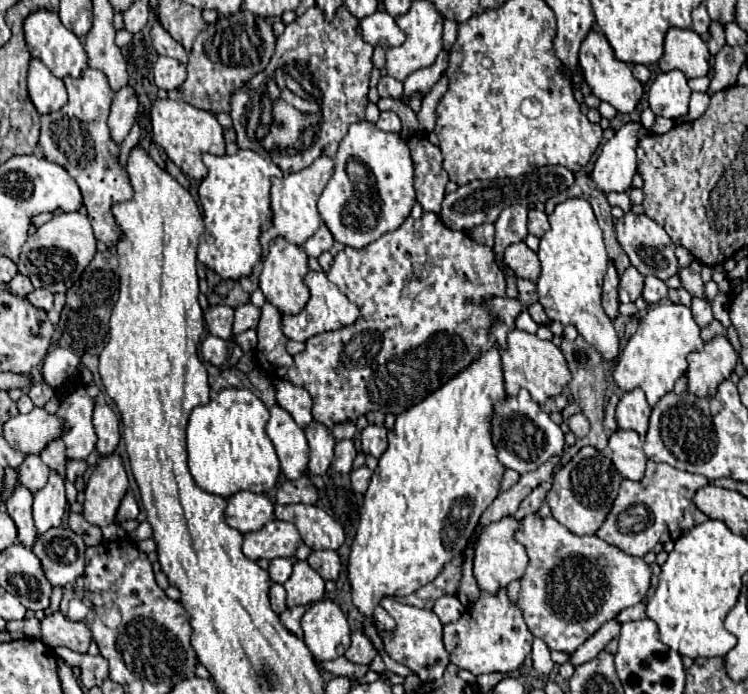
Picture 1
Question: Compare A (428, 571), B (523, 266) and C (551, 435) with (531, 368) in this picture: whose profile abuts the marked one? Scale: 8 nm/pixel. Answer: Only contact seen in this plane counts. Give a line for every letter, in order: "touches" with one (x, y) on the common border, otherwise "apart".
A: touches (502, 371)
B: apart
C: touches (530, 396)

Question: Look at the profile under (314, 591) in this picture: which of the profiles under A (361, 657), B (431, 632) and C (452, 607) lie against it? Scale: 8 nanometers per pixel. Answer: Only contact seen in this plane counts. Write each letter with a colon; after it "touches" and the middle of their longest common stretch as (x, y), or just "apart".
A: apart
B: apart
C: apart

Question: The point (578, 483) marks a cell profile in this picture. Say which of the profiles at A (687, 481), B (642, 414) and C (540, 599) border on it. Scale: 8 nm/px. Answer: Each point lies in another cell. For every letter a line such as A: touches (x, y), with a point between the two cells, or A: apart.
A: touches (611, 507)
B: apart
C: touches (569, 529)

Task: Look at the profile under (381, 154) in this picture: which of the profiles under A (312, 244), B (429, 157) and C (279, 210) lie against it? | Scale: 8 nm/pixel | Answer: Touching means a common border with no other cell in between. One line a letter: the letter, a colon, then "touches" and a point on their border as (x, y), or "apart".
A: touches (329, 230)
B: touches (413, 170)
C: touches (322, 191)

